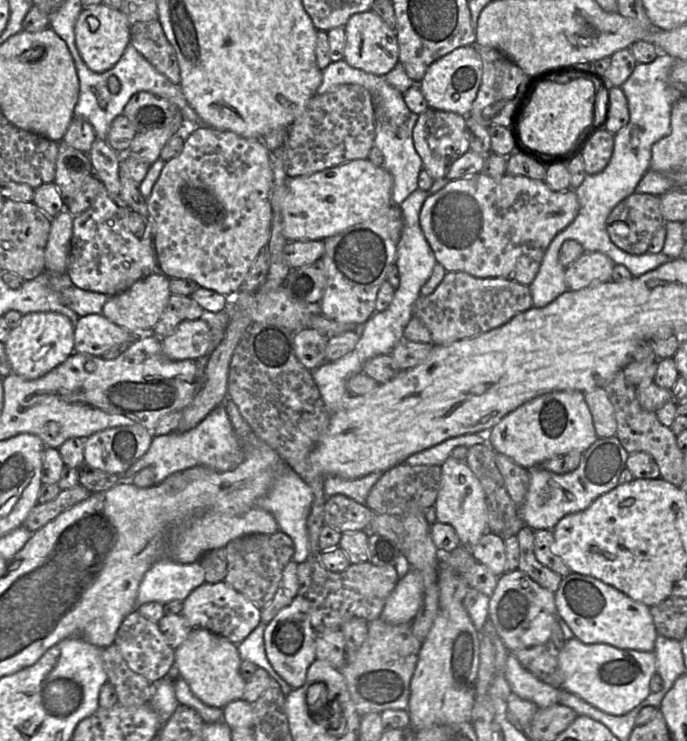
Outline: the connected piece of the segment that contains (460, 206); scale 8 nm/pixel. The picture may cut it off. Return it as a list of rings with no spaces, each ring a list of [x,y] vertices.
[[[476,173],[451,180],[429,196],[420,210],[419,223],[437,263],[447,272],[464,272],[477,278],[503,278],[529,286],[550,242],[575,219],[578,211],[574,189],[553,191],[543,180],[507,173],[501,177]]]

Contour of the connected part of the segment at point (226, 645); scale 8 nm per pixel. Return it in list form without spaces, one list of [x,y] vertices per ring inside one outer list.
[[[195,628],[186,640],[175,649],[174,667],[198,699],[208,706],[223,709],[231,701],[242,699],[243,697],[245,681],[239,672],[241,661],[236,644],[207,629]]]

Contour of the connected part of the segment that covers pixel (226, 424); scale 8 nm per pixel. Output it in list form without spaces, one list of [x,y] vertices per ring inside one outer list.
[[[220,404],[215,407],[196,427],[186,432],[172,432],[166,435],[154,435],[146,454],[137,460],[123,475],[118,476],[120,476],[120,480],[131,481],[134,475],[141,469],[150,467],[154,471],[155,485],[157,485],[163,482],[171,474],[197,465],[207,466],[216,470],[216,457],[221,457],[223,455],[239,455],[239,449],[240,441],[233,430],[226,412],[226,407],[224,404]]]

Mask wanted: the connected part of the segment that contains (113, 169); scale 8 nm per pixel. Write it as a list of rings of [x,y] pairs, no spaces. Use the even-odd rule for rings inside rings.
[[[96,139],[89,152],[89,158],[94,175],[103,183],[106,190],[119,195],[121,190],[120,154],[109,145],[107,140]]]

